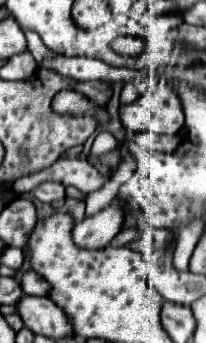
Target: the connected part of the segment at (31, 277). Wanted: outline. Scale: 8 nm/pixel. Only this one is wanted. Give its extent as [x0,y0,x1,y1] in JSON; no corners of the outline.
[19,272,51,296]

